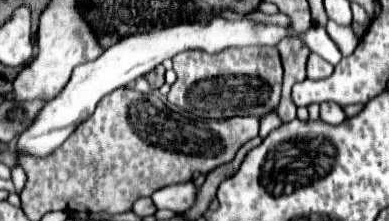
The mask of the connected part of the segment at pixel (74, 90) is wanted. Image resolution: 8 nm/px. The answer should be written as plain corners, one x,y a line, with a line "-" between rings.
213,18
209,22
193,22
193,24
177,24
171,28
153,28
151,32
143,32
139,36
129,36
119,40
115,46
107,48
97,60
93,62
85,62
81,66
77,66
71,74
69,84
61,90
61,94
45,104
39,114
35,116
35,120
31,122
31,126
21,132
19,140
17,140
17,162
23,154
35,156
35,158
45,158
49,156
53,150
57,150
73,132
75,128
87,120
93,110
95,104
107,96
109,92
137,80
137,76
143,76
147,72
151,72
155,66
159,66
163,60
173,58
179,52
185,50
203,50
207,54
219,54
227,48
243,48
243,46
277,46
283,38
299,38
313,54
319,54
323,60
327,60
329,64
339,64
343,54
337,48
337,44
329,38
327,30
323,26
311,26
307,32
295,32
293,28
283,28
277,24
261,24
261,22
253,22
253,20
223,20
223,18

